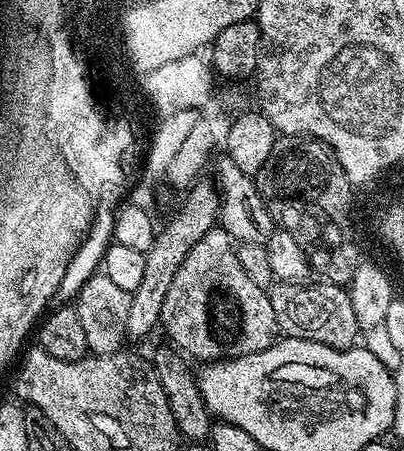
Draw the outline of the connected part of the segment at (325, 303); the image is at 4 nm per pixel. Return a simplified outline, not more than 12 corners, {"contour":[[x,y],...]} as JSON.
{"contour":[[328,281],[268,288],[290,339],[345,351],[359,339],[348,290]]}

